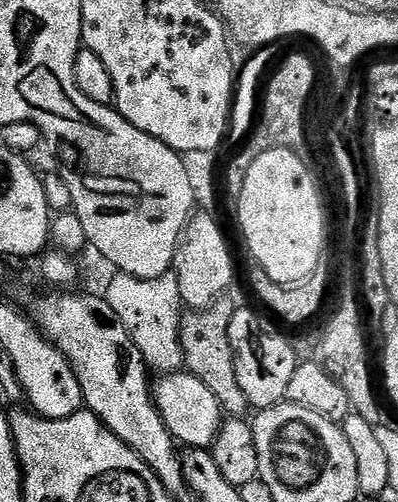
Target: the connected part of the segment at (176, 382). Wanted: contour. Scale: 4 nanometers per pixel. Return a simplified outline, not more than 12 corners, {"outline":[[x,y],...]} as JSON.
{"outline":[[190,371],[153,385],[172,437],[211,449],[225,420],[217,395]]}

